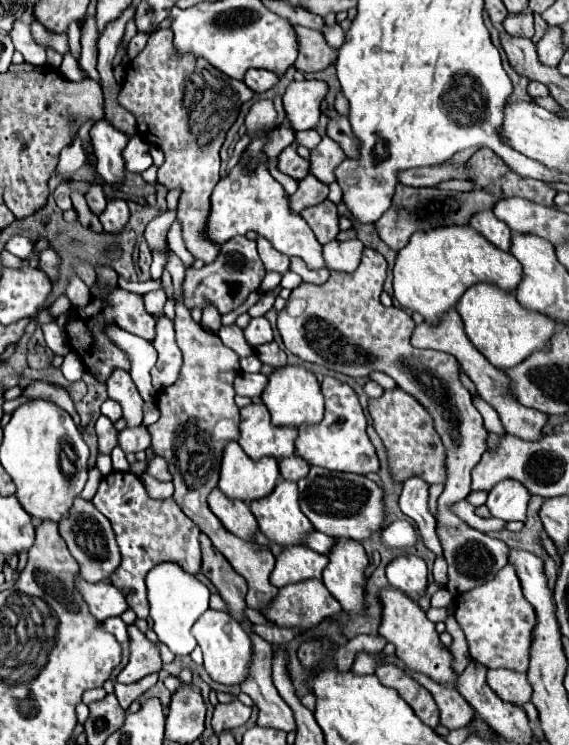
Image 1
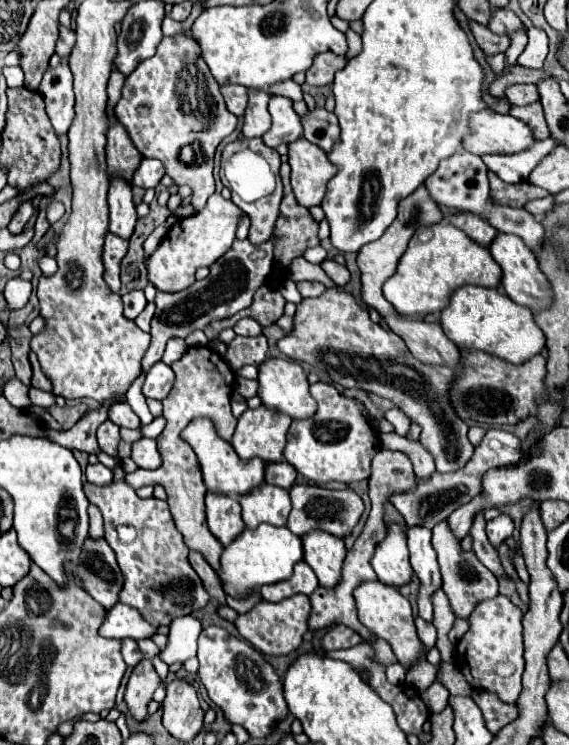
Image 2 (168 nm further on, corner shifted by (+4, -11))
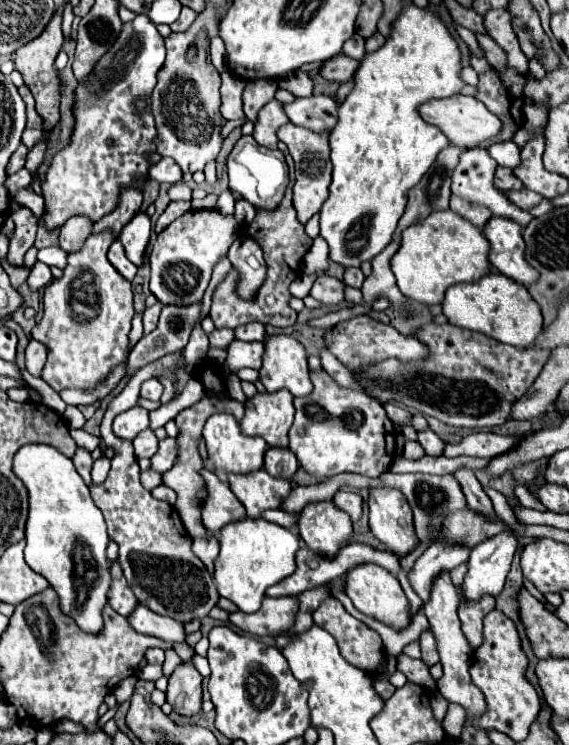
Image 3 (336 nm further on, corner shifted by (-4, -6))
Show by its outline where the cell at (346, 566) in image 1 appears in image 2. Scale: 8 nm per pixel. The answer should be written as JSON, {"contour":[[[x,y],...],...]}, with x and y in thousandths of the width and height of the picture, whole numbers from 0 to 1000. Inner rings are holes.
{"contour":[[[543,713],[543,718],[529,718],[529,729],[536,729],[536,753],[554,766],[564,788],[589,788],[610,742],[603,723],[575,713]]]}

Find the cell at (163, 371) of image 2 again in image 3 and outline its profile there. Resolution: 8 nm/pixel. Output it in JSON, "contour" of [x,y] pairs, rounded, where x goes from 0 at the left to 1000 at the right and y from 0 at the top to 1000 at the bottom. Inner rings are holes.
{"contour":[[[262,507],[248,515],[248,532],[258,537],[279,537],[286,529],[286,515],[276,507]]]}

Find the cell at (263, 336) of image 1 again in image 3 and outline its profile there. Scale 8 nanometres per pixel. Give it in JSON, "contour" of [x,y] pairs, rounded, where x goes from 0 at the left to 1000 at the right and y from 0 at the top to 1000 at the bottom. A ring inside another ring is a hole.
{"contour":[[[409,456],[399,467],[399,483],[406,499],[417,499],[420,494],[448,494],[455,497],[466,478],[466,462],[462,459],[431,459],[431,456]]]}

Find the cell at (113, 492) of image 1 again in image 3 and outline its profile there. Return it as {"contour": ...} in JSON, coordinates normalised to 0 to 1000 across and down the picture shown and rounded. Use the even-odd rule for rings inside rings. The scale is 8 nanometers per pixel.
{"contour":[[[304,472],[276,486],[255,491],[255,497],[244,497],[216,521],[209,532],[202,532],[185,550],[181,566],[178,566],[178,588],[185,599],[199,601],[202,612],[195,615],[195,631],[181,650],[156,652],[156,660],[163,666],[163,674],[170,682],[178,682],[181,695],[192,709],[192,719],[209,730],[209,757],[220,768],[220,776],[227,781],[227,789],[241,800],[244,811],[262,813],[269,821],[283,827],[297,827],[315,835],[336,835],[343,830],[367,827],[371,816],[381,813],[385,797],[381,787],[374,781],[374,773],[364,768],[360,757],[339,744],[336,738],[336,722],[318,703],[318,695],[304,679],[293,674],[272,671],[262,658],[255,658],[244,647],[244,623],[234,609],[234,593],[209,588],[199,583],[199,561],[209,553],[220,553],[241,542],[241,523],[248,513],[255,513],[265,505],[276,505],[283,499],[304,497],[315,483],[322,481],[322,472]]]}

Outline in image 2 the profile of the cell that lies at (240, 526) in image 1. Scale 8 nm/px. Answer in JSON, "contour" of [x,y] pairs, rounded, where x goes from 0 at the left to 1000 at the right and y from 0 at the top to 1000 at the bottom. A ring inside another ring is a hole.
{"contour":[[[364,659],[360,678],[364,678],[367,713],[392,732],[402,732],[409,721],[417,721],[431,710],[427,697],[424,697],[424,681],[417,670],[402,664],[374,664],[374,659]]]}

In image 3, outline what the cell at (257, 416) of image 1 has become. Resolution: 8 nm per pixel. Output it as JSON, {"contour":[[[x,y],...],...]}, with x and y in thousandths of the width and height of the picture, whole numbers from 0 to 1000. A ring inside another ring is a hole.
{"contour":[[[508,523],[448,529],[431,542],[431,558],[420,566],[424,583],[455,585],[480,601],[504,601],[504,580],[515,569],[515,529]]]}

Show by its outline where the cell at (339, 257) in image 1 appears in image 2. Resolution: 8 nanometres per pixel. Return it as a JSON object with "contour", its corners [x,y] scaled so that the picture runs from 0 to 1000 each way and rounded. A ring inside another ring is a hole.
{"contour":[[[575,348],[575,350],[564,353],[564,358],[571,361],[571,366],[575,366],[596,385],[606,385],[606,383],[613,380],[613,361],[603,358],[603,356],[596,356],[592,350]]]}

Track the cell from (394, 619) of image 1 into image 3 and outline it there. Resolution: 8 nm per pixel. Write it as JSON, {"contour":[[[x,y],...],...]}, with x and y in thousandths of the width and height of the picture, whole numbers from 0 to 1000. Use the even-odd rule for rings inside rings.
{"contour":[[[634,757],[620,765],[613,765],[606,792],[610,792],[610,800],[620,805],[620,811],[631,821],[638,821],[652,830],[663,830],[666,835],[687,840],[691,846],[712,846],[726,832],[719,805],[708,795],[701,779],[663,757]]]}

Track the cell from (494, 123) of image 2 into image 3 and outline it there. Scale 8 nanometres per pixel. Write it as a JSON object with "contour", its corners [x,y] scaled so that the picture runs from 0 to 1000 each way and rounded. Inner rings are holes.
{"contour":[[[789,129],[775,134],[754,134],[750,140],[740,142],[740,156],[747,164],[768,169],[782,183],[789,183],[793,193],[810,196],[810,199],[835,199],[870,183],[880,180],[884,164],[877,156],[870,156],[849,137],[842,137],[835,129]]]}

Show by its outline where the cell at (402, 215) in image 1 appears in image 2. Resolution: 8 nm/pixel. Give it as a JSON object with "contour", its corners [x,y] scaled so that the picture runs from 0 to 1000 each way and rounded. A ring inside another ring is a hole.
{"contour":[[[859,230],[859,243],[863,243],[863,262],[866,262],[866,267],[880,267],[884,275],[898,275],[898,278],[919,278],[923,272],[930,272],[937,267],[951,267],[951,264],[965,262],[958,254],[940,251],[940,248],[933,248],[926,243],[895,248],[895,246],[880,243],[863,230]]]}

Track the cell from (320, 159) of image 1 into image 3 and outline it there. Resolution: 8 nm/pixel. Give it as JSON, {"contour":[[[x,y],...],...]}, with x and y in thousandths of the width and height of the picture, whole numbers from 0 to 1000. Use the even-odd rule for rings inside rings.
{"contour":[[[518,166],[494,169],[487,174],[487,183],[494,191],[504,193],[508,207],[518,215],[518,250],[515,250],[515,277],[522,282],[525,295],[536,301],[554,285],[564,282],[568,271],[578,263],[578,247],[582,247],[582,217],[578,217],[578,180],[547,177]]]}

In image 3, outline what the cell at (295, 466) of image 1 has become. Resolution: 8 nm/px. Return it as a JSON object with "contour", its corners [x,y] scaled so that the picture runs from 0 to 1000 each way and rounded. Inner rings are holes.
{"contour":[[[469,601],[469,607],[466,607],[466,631],[476,639],[511,644],[515,636],[522,634],[522,628],[525,628],[525,620],[504,601],[494,601],[494,604]]]}

